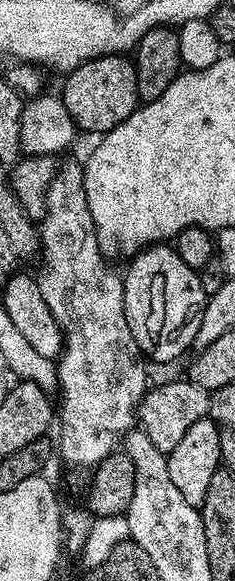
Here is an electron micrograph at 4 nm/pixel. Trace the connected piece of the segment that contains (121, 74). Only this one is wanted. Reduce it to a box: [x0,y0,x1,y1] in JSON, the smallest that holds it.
[59,54,139,137]

